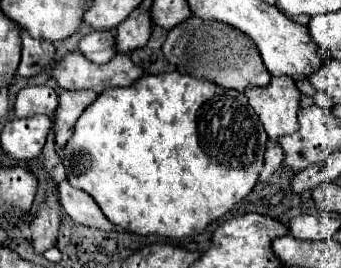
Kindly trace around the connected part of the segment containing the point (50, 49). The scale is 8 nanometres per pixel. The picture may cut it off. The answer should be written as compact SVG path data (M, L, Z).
M25 29L21 31L21 39L23 39L23 53L17 71L21 77L33 77L53 65L55 47L51 41L33 39Z

